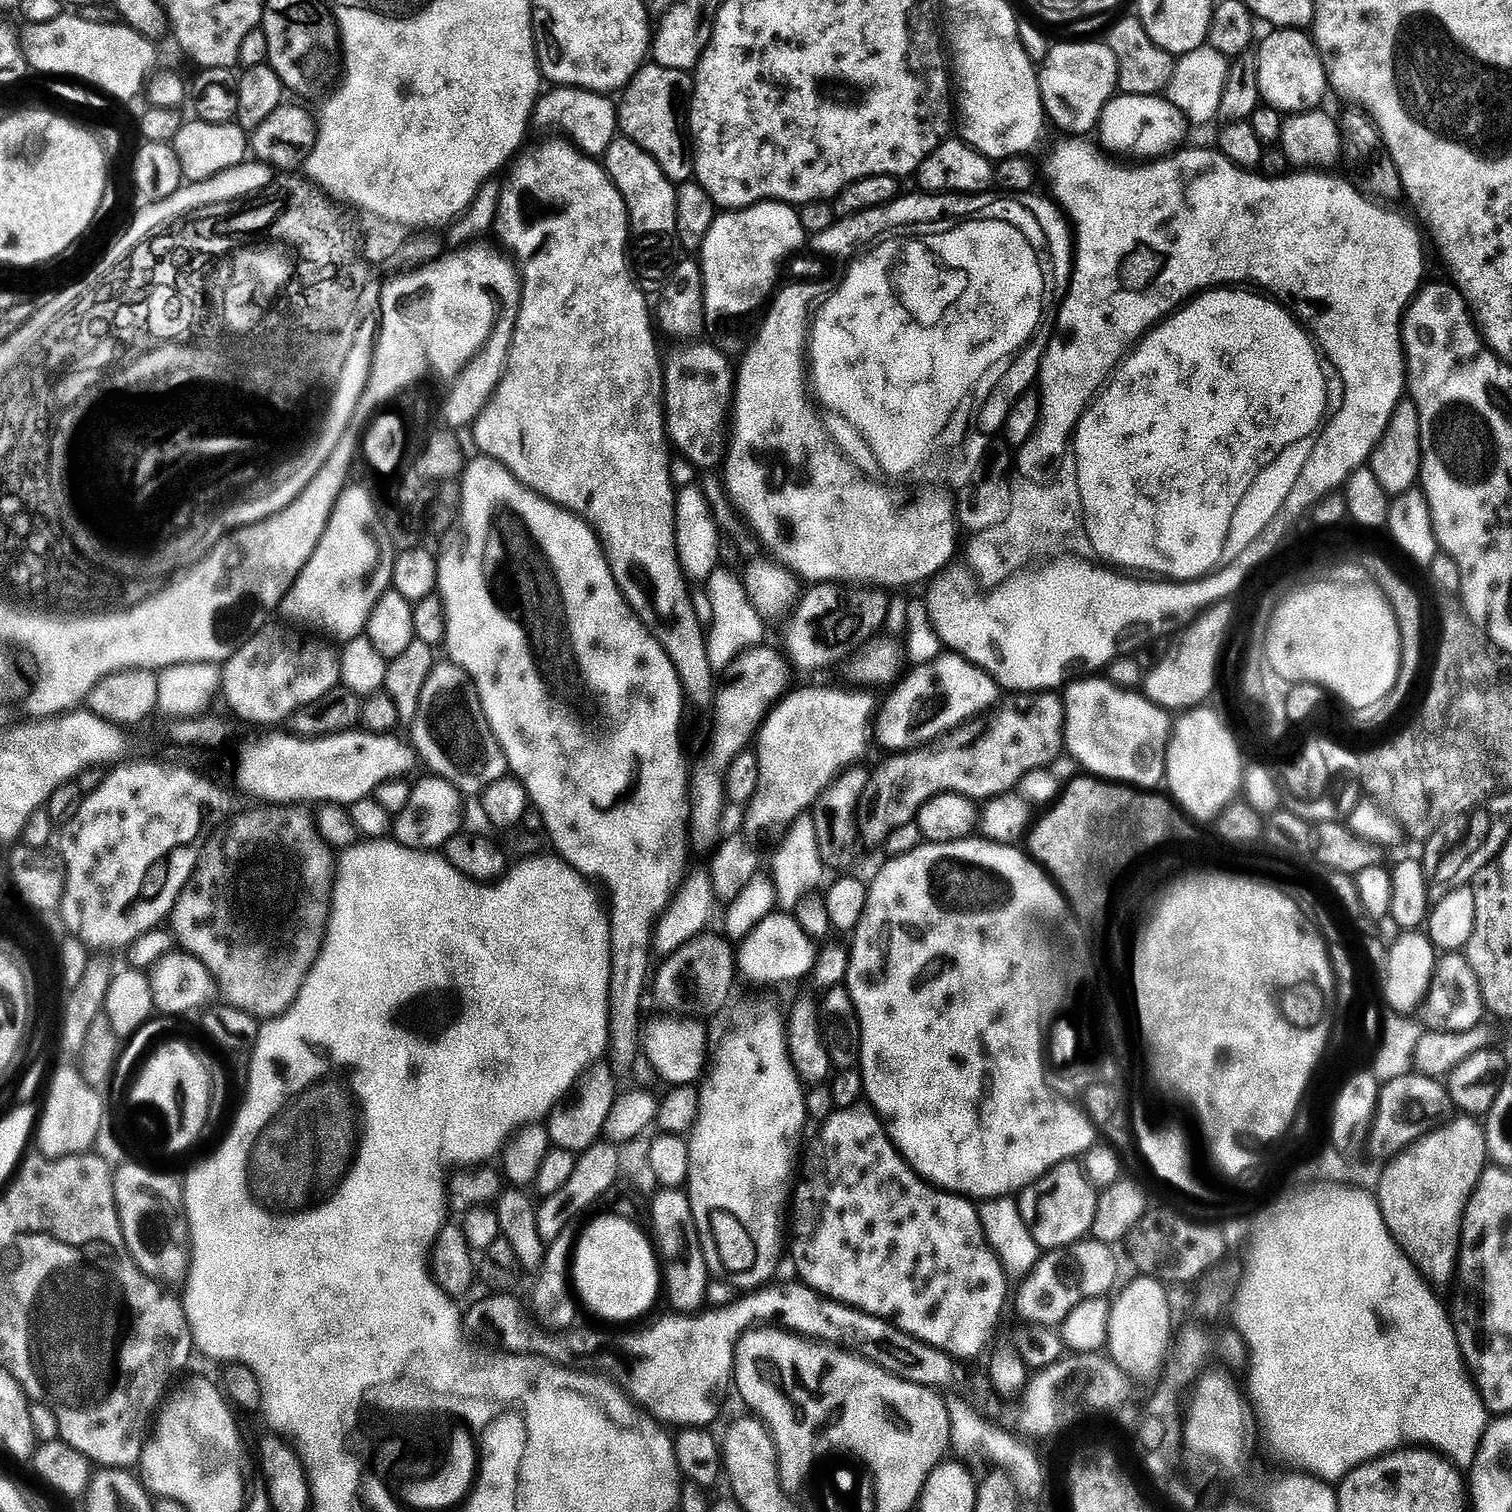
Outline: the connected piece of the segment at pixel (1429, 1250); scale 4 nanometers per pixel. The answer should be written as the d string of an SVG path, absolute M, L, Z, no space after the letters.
M1471 1116L1457 1117L1406 1147L1378 1179L1380 1213L1394 1242L1433 1286L1453 1283L1457 1275L1464 1211L1490 1160L1485 1125Z

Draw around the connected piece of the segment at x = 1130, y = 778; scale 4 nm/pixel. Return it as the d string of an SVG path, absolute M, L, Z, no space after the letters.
M1100 678L1100 680L1080 680L1069 683L1063 689L1062 699L1064 702L1064 743L1066 745L1067 755L1072 755L1078 763L1081 764L1085 773L1091 774L1097 778L1103 778L1109 782L1123 782L1129 786L1135 786L1141 790L1152 790L1157 786L1156 783L1163 781L1166 776L1166 753L1168 751L1168 737L1170 735L1170 719L1169 713L1163 708L1159 708L1153 700L1148 699L1147 696L1141 694L1136 690L1129 690L1126 688L1119 688L1114 686L1107 678Z

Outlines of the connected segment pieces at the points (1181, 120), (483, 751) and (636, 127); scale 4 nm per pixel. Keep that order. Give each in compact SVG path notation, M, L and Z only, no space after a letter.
M1117 94L1112 101L1104 107L1104 113L1100 116L1098 125L1098 137L1106 144L1104 145L1111 153L1130 152L1136 158L1163 158L1179 149L1185 143L1184 135L1190 129L1189 121L1184 113L1177 108L1163 95L1158 96L1126 96Z
M437 662L432 667L426 686L422 686L422 698L418 702L418 714L411 721L411 747L421 761L428 763L429 773L450 782L465 797L479 797L494 782L505 779L510 769L500 743L488 728L480 695L468 677L468 671L451 662Z
M648 62L632 75L618 100L619 131L630 138L630 142L642 146L642 150L662 166L662 174L677 186L689 183L694 176L694 156L686 131L692 82L689 73Z

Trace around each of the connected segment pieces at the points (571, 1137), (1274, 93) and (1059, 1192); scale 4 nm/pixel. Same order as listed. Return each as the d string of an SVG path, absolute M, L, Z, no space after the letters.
M605 1062L591 1064L584 1073L576 1079L576 1085L571 1090L570 1095L559 1105L558 1110L553 1110L546 1117L546 1127L548 1130L549 1141L555 1147L566 1150L573 1154L579 1154L588 1148L593 1148L595 1144L605 1135L604 1127L613 1110L618 1095L616 1088L616 1076L612 1073L612 1068Z
M1282 28L1269 31L1269 36L1258 44L1258 86L1265 105L1276 108L1281 114L1295 114L1321 107L1330 85L1316 41L1307 31Z
M1075 1159L1054 1166L1029 1188L1019 1193L1020 1213L1032 1230L1034 1242L1042 1250L1069 1248L1091 1233L1096 1217L1098 1189L1088 1181L1083 1167Z

